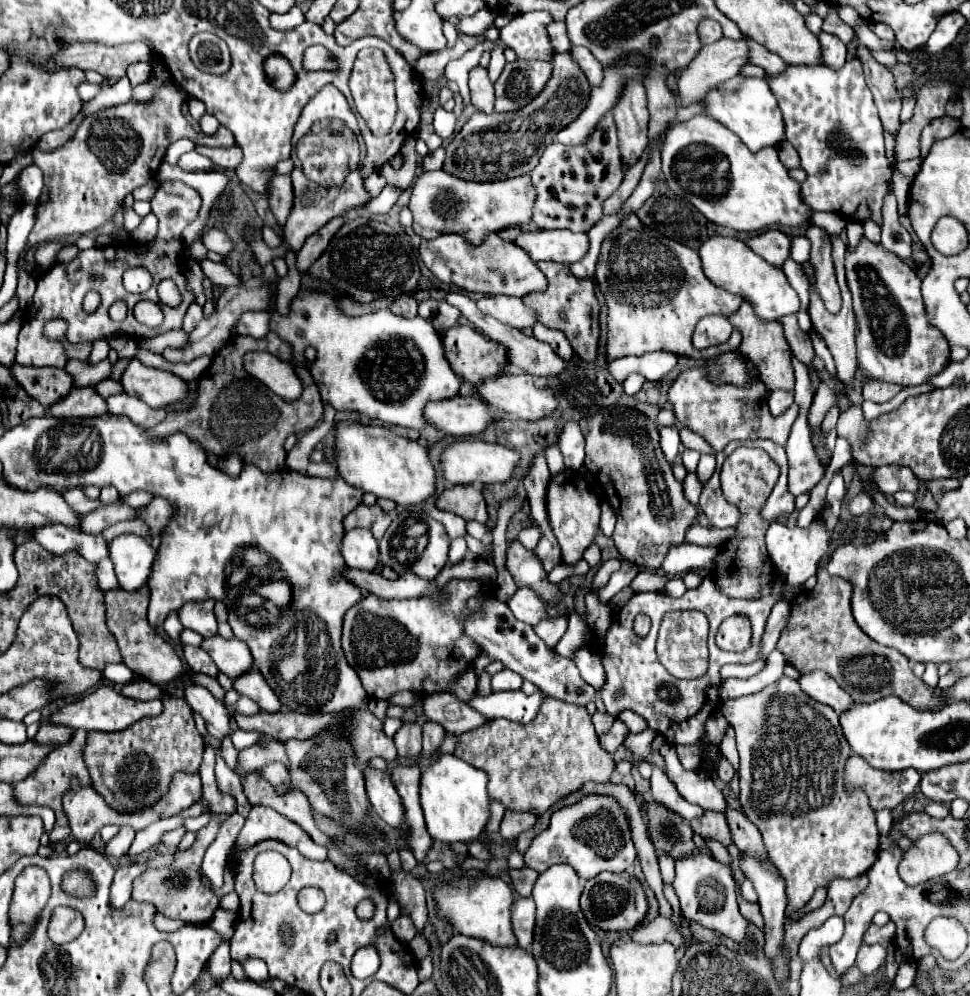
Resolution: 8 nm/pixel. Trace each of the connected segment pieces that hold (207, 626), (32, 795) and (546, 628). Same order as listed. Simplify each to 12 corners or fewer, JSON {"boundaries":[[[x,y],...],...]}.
{"boundaries":[[[214,601],[186,603],[180,621],[202,637],[216,635]],[[88,731],[54,749],[34,775],[14,783],[24,805],[48,805],[52,843],[70,835],[62,795],[76,775],[90,783],[84,763]],[[568,617],[540,621],[534,631],[554,647],[566,633]]]}

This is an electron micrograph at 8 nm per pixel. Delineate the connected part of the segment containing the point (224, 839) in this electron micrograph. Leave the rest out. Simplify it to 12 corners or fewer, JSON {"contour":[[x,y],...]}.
{"contour":[[234,813],[210,843],[202,873],[216,889],[224,884],[228,853],[244,817]]}

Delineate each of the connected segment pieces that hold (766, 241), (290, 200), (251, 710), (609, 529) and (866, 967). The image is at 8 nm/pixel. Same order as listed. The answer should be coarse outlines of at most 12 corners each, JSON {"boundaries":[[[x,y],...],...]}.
{"boundaries":[[[766,231],[746,243],[778,267],[790,257],[790,237]],[[276,175],[270,183],[270,209],[286,225],[294,205],[290,175]],[[240,697],[230,709],[242,715],[260,711],[254,701]],[[602,505],[599,529],[607,537],[614,533],[616,513]],[[862,945],[858,971],[868,977],[886,963],[886,947]]]}

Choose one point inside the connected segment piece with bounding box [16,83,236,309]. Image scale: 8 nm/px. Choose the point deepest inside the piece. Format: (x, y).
(85, 181)

